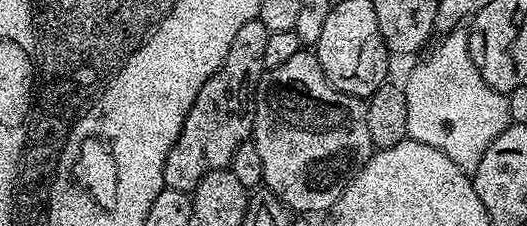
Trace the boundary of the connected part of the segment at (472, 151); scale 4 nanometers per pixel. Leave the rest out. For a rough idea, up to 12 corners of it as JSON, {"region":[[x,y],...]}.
{"region":[[454,29],[403,83],[408,138],[472,173],[509,100]]}

